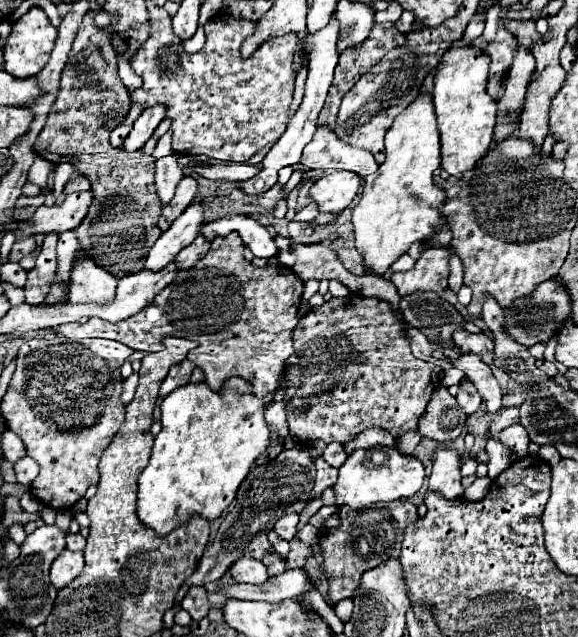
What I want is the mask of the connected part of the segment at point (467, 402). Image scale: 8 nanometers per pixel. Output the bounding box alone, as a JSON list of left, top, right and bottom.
[457,377,481,415]

